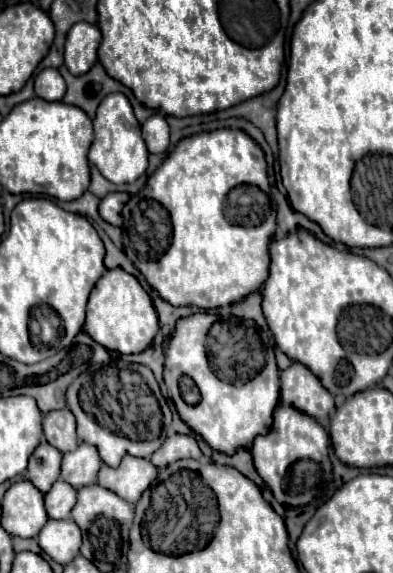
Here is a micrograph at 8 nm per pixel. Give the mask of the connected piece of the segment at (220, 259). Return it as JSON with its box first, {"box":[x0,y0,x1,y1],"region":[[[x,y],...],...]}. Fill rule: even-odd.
{"box":[124,129,276,309],"region":[[[216,129],[182,139],[148,177],[144,191],[138,193],[138,213],[134,213],[130,233],[126,235],[124,253],[144,275],[148,285],[174,307],[194,305],[200,309],[216,309],[242,301],[258,291],[268,277],[268,245],[276,227],[258,225],[276,225],[276,209],[270,197],[260,191],[268,187],[262,185],[264,179],[268,179],[264,153],[258,143],[240,129]]]}

